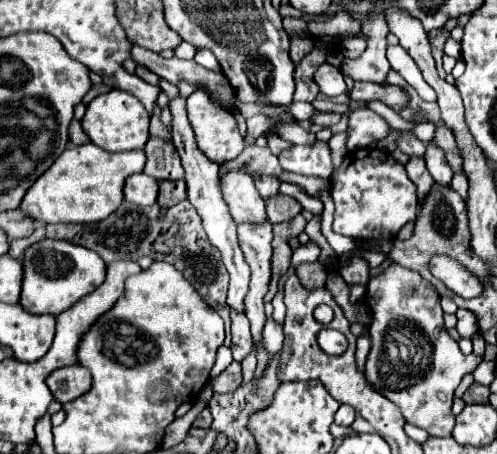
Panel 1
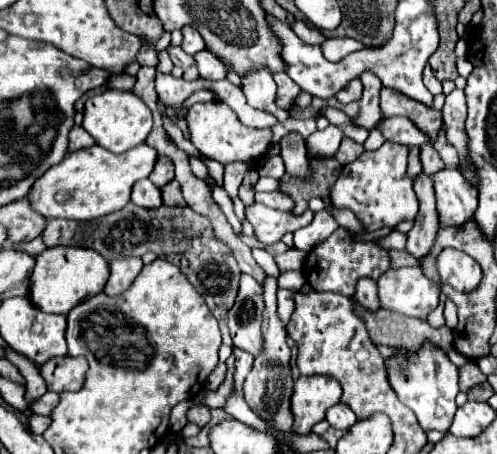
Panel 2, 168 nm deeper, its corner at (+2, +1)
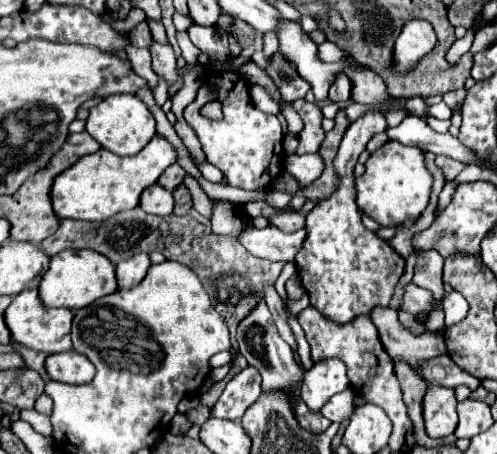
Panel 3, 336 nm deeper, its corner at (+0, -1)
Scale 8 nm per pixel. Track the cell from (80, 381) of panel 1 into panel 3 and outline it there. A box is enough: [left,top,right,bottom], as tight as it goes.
[46,351,94,385]

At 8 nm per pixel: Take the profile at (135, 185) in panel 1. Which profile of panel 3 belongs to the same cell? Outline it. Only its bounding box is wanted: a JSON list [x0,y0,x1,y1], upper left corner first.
[140,185,174,215]

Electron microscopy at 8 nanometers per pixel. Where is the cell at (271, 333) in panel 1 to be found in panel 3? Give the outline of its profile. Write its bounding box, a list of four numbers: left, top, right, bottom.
[286,275,306,301]

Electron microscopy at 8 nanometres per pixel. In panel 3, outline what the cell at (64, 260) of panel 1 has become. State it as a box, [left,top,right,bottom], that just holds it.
[38,249,116,311]

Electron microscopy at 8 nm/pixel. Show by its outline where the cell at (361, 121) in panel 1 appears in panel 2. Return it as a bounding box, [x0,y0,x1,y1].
[378,117,430,147]

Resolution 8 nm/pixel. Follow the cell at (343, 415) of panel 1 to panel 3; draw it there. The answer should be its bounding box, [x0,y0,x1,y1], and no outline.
[320,389,356,423]

